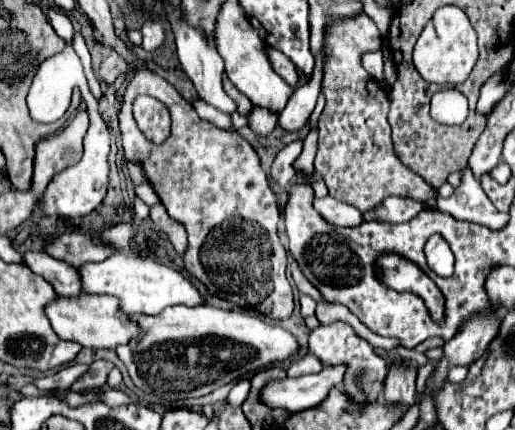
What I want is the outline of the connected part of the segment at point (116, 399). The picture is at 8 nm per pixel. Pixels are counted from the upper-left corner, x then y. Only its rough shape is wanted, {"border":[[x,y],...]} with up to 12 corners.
{"border":[[103,388],[103,402],[111,408],[131,404],[127,394],[115,388]]}

